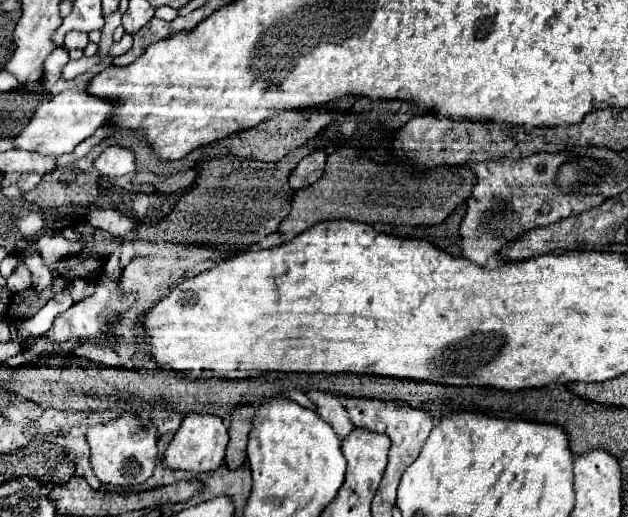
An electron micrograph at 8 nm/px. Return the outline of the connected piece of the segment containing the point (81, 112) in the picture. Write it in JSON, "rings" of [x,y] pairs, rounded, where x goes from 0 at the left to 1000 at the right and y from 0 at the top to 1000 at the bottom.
{"rings":[[[118,172],[118,176],[99,176],[80,195],[70,195],[48,238],[38,246],[38,253],[25,265],[25,284],[29,288],[48,288],[48,292],[64,292],[70,300],[99,300],[111,296],[124,277],[150,261],[156,246],[162,246],[172,230],[175,219],[185,211],[182,195],[169,195],[162,188],[146,188],[137,180],[137,172]]]}

